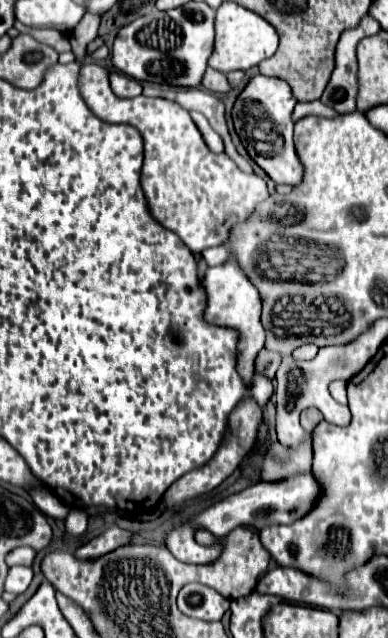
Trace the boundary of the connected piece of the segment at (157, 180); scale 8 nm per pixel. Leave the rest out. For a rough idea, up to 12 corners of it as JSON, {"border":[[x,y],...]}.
{"border":[[102,63],[80,71],[96,117],[144,139],[142,189],[156,221],[226,245],[270,197],[212,153],[190,113],[116,97]]}

